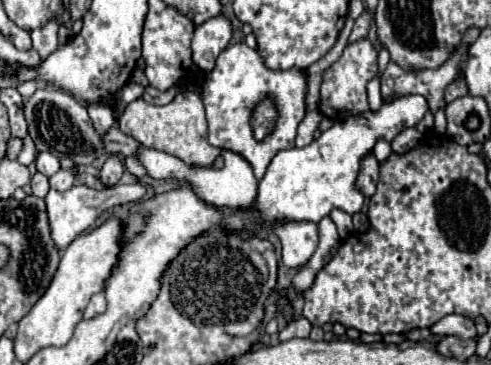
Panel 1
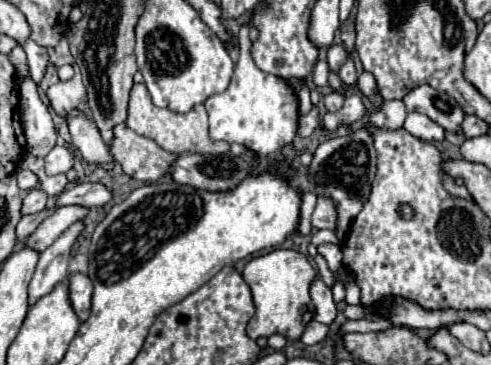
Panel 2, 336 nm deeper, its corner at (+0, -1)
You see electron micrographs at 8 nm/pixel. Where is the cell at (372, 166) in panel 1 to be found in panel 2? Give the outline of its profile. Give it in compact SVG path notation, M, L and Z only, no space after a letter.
M338 91L324 95L324 105L326 105L328 111L338 111L342 107L342 103L344 103L344 95L338 93Z

